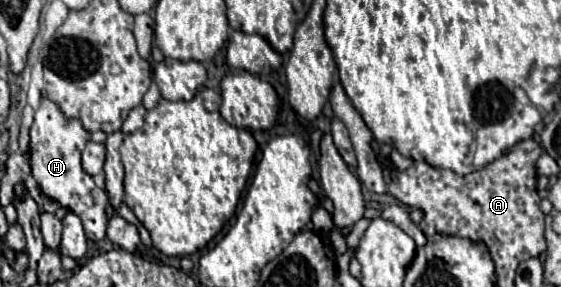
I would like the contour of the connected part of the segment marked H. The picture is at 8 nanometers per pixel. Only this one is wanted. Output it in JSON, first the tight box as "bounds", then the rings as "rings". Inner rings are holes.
{"bounds":[31,98,109,242],"rings":[[[45,98],[35,112],[35,122],[31,126],[31,170],[35,180],[39,182],[43,194],[57,200],[61,206],[75,212],[85,228],[85,234],[89,240],[99,242],[105,238],[107,228],[107,204],[109,198],[105,190],[97,188],[93,178],[83,172],[81,168],[81,150],[85,148],[91,134],[83,130],[83,126],[77,120],[67,120],[55,102]]]}

